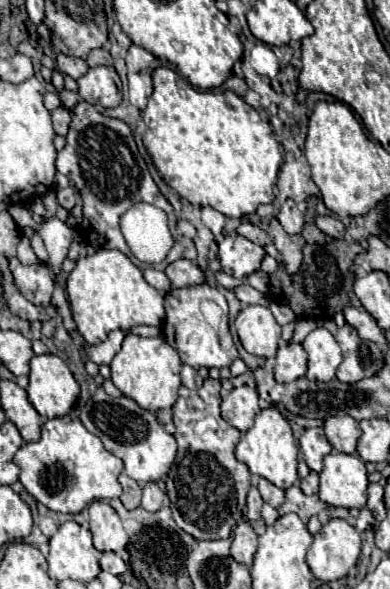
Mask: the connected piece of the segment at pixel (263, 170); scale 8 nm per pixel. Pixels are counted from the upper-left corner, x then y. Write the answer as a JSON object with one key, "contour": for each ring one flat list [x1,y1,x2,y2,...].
{"contour":[[157,67,151,76,153,93,142,112,148,127,143,143,165,183,189,203,209,205,225,217,251,215,257,205,271,203,275,199,273,187,277,183,277,173,283,163,271,125,233,91,201,91,169,67]]}

